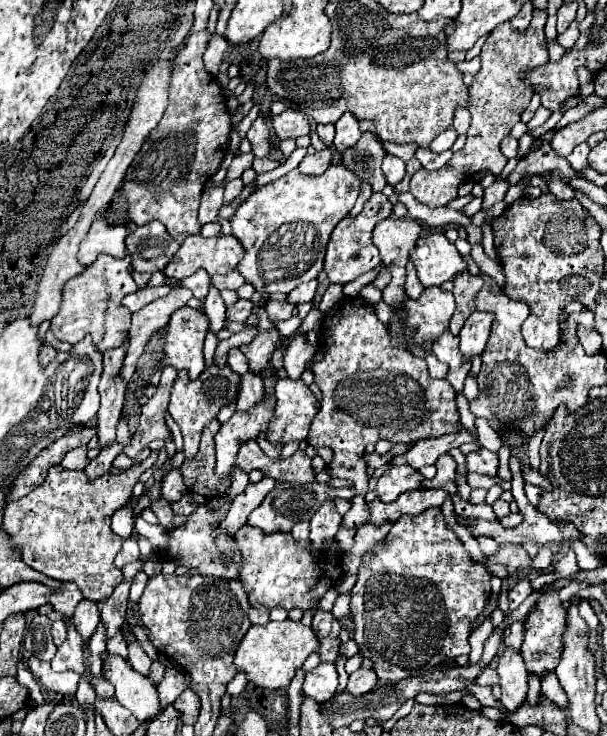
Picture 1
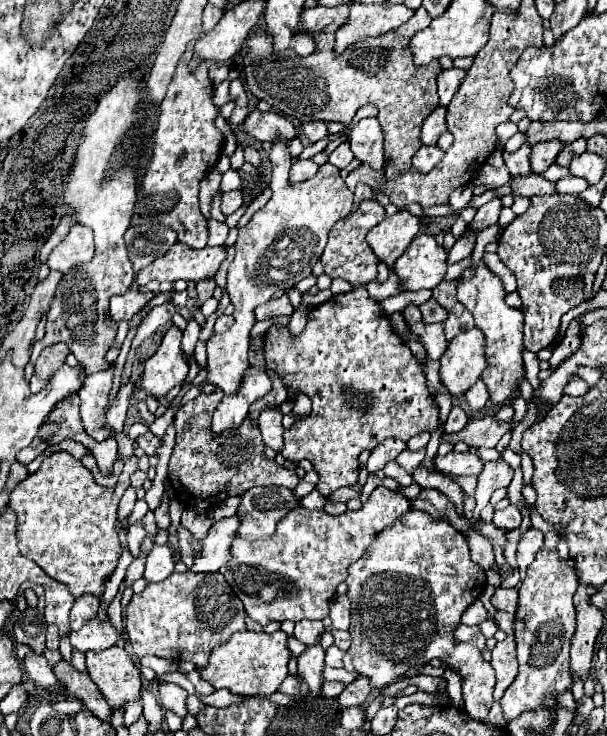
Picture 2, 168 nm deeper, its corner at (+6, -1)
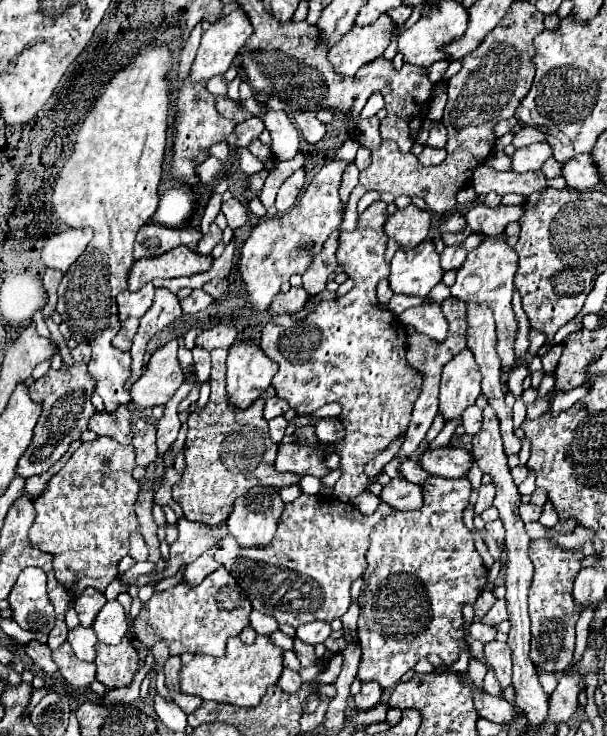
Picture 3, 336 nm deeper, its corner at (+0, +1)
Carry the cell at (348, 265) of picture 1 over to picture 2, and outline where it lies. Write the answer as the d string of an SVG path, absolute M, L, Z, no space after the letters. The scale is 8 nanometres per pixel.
M372 198L364 200L358 210L334 224L320 262L324 272L332 280L342 278L352 284L354 290L350 290L348 294L334 296L324 304L316 306L308 314L308 324L298 338L292 338L286 326L272 326L264 344L266 364L284 380L286 388L290 390L290 396L304 392L312 398L312 412L306 422L294 422L284 432L282 456L290 462L300 462L308 458L320 476L316 490L322 496L328 496L336 488L354 486L358 482L358 456L362 450L374 450L386 438L400 438L406 442L420 432L434 432L436 428L440 428L440 410L430 392L426 390L426 378L420 370L420 362L414 360L412 364L414 354L400 336L394 336L390 320L388 316L384 316L382 306L366 292L366 282L376 278L378 266L378 258L366 244L366 234L384 218L384 206L376 198Z

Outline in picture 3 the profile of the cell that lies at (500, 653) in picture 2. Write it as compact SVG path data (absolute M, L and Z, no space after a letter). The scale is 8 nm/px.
M488 642L484 644L484 658L486 662L490 662L496 680L500 682L502 688L510 686L512 682L512 650L508 644L504 642Z

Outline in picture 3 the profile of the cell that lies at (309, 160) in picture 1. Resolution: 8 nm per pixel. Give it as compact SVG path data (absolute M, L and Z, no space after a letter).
M300 168L296 170L278 190L278 196L276 196L276 208L280 214L288 212L290 208L294 208L296 204L296 198L300 196L302 188L304 188L304 182L306 182L306 170Z

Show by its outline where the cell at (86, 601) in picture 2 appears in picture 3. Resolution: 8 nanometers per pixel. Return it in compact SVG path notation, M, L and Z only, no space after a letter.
M86 588L80 596L76 596L74 608L76 608L76 612L78 612L80 624L82 624L82 626L92 626L96 614L100 612L100 608L102 608L104 604L106 604L104 594L100 594L98 590L92 590L92 588Z

